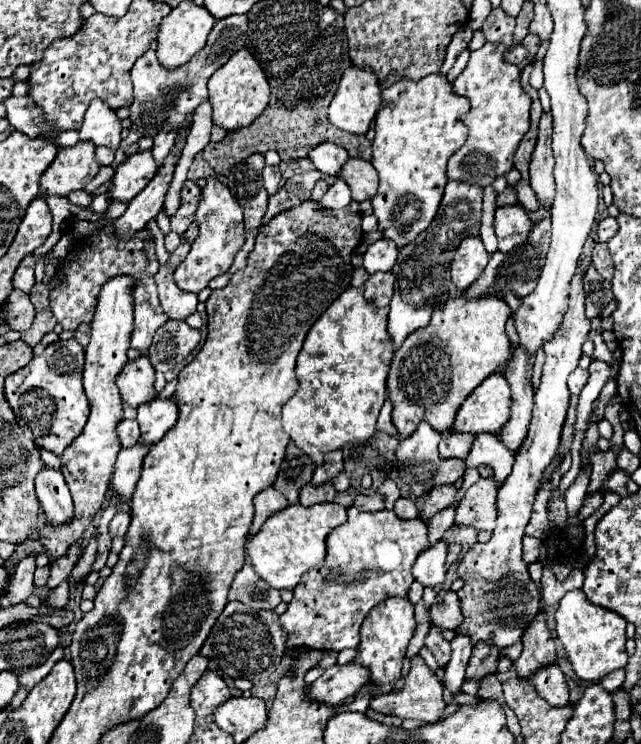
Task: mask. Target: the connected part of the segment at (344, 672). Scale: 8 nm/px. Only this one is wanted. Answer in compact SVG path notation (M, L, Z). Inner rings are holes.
M345 664L329 668L309 688L307 696L331 706L355 696L369 682L369 672L361 664Z

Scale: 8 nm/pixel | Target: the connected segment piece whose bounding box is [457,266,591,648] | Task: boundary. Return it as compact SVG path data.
M579 266L571 284L569 310L563 318L561 328L555 338L543 346L545 350L545 366L541 384L535 390L535 408L529 426L529 434L515 454L513 472L499 488L497 494L497 528L493 530L493 538L485 544L475 544L459 564L459 578L465 580L465 586L457 592L461 600L461 612L465 616L457 634L469 634L473 644L485 640L487 644L505 648L521 640L527 624L541 610L539 586L529 578L527 564L521 558L521 538L525 534L525 526L531 518L531 506L535 502L539 478L543 470L551 464L553 456L559 448L561 428L565 424L565 414L569 408L569 388L567 378L577 368L579 358L583 356L581 348L591 332L591 322L585 316L585 278L587 266Z

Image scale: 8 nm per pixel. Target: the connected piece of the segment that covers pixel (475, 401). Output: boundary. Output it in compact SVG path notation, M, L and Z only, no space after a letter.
M499 372L485 378L461 404L451 432L497 432L511 416L511 392Z

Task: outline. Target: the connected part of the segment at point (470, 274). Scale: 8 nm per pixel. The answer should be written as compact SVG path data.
M479 236L463 238L455 252L455 258L451 262L453 284L459 290L467 290L483 274L487 260L489 260L489 252L485 250Z

